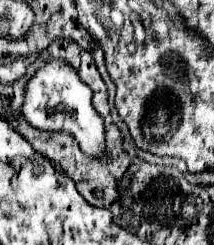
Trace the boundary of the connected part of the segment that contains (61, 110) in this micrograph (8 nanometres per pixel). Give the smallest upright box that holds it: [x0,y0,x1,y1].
[20,61,104,157]

